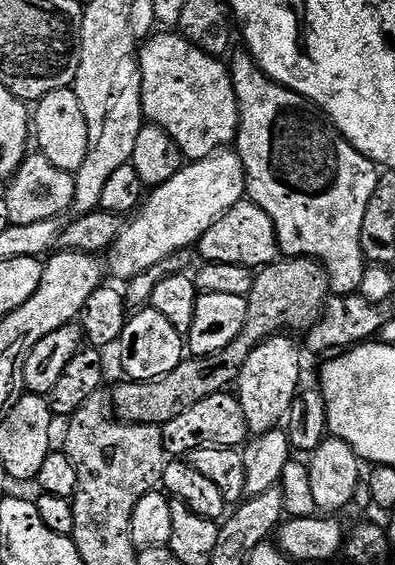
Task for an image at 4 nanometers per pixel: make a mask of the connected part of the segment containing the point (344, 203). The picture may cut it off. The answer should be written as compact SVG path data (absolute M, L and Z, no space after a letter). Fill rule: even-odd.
M247 51L241 53L234 52L228 58L227 68L229 78L235 91L237 100L237 139L235 142L235 152L237 158L243 163L245 172L245 191L248 200L254 205L258 205L267 215L271 217L271 223L275 223L277 232L277 248L286 257L309 257L314 261L319 261L327 271L329 276L329 287L334 294L344 295L346 293L356 293L363 283L363 275L367 268L367 258L361 250L361 232L363 231L363 219L367 215L367 203L371 203L371 195L375 195L375 187L379 180L378 166L374 165L372 159L364 155L354 147L354 145L342 135L339 130L333 128L332 124L310 102L282 85L276 85L273 80L257 66L257 60Z

